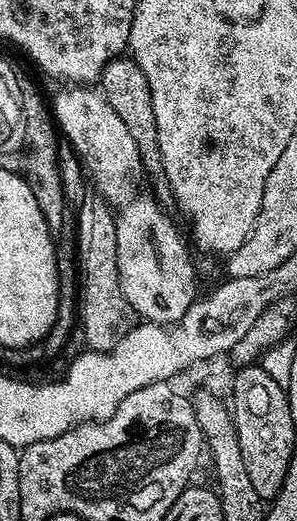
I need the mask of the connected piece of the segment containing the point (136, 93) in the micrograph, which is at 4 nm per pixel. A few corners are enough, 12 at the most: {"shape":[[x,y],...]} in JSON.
{"shape":[[133,57],[113,59],[100,83],[124,121],[163,205],[172,194],[160,157],[152,89]]}

